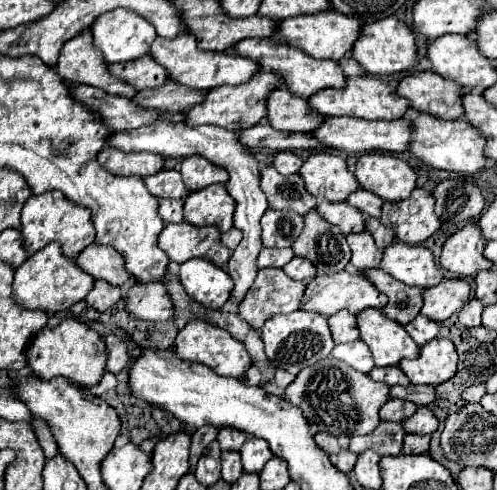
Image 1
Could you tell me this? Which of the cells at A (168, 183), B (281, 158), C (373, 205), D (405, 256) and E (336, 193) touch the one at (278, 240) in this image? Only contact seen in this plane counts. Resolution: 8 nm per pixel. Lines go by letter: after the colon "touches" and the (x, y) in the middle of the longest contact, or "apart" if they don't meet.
A: apart
B: apart
C: apart
D: apart
E: apart

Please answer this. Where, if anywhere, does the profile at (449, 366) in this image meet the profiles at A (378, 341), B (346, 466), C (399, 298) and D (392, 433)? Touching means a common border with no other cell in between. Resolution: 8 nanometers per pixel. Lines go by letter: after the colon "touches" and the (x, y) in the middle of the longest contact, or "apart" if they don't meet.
A: touches (409, 357)
B: apart
C: apart
D: apart

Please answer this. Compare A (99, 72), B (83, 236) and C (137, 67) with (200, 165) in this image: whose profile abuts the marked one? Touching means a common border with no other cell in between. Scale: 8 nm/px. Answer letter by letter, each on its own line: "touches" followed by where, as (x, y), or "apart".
A: apart
B: apart
C: apart

